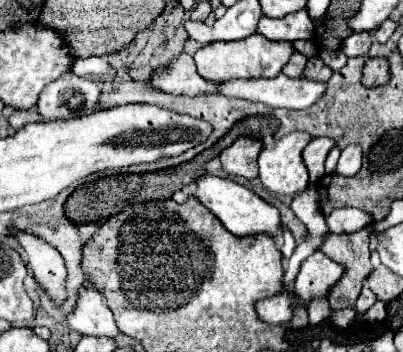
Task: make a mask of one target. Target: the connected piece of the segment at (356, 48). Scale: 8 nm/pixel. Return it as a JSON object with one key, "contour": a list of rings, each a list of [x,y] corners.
{"contour":[[[361,33],[361,35],[349,35],[343,45],[341,45],[341,51],[347,55],[347,57],[357,57],[357,55],[365,55],[369,51],[369,39],[371,39],[371,33]]]}

